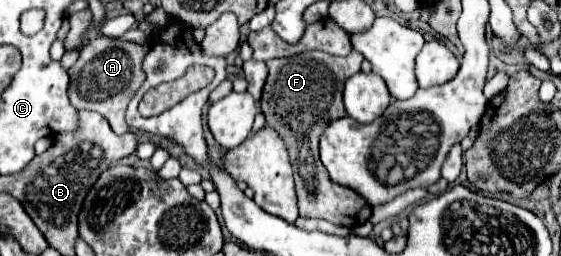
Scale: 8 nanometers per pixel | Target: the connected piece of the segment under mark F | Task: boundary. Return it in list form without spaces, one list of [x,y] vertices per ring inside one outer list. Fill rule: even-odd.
[[[352,50],[348,56],[302,52],[290,58],[276,58],[266,62],[268,78],[258,106],[266,118],[266,126],[274,128],[278,136],[282,136],[282,142],[290,154],[298,192],[298,210],[302,218],[322,218],[332,224],[352,228],[364,224],[372,214],[370,204],[362,196],[358,196],[352,188],[338,186],[330,180],[318,156],[318,140],[324,128],[332,120],[346,116],[342,104],[344,82],[360,70],[362,60],[364,56]]]

